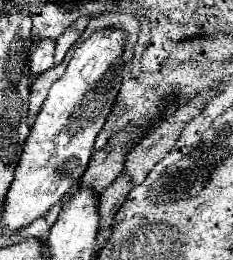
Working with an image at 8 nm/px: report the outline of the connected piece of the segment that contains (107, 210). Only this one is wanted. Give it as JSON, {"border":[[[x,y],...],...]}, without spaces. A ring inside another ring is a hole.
{"border":[[[122,175],[102,191],[100,195],[100,231],[112,227],[114,215],[126,201],[126,195],[130,193],[130,189],[132,189],[132,179],[128,175]]]}

